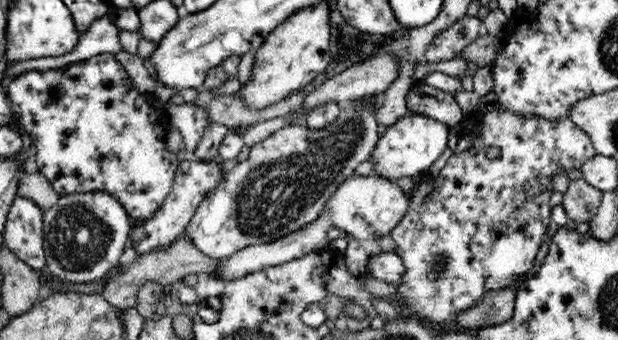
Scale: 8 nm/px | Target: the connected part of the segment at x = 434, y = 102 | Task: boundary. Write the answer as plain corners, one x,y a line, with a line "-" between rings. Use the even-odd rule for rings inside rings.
426,83
414,84
406,94
406,106
410,113
420,113
453,127
462,119
461,109
454,96

